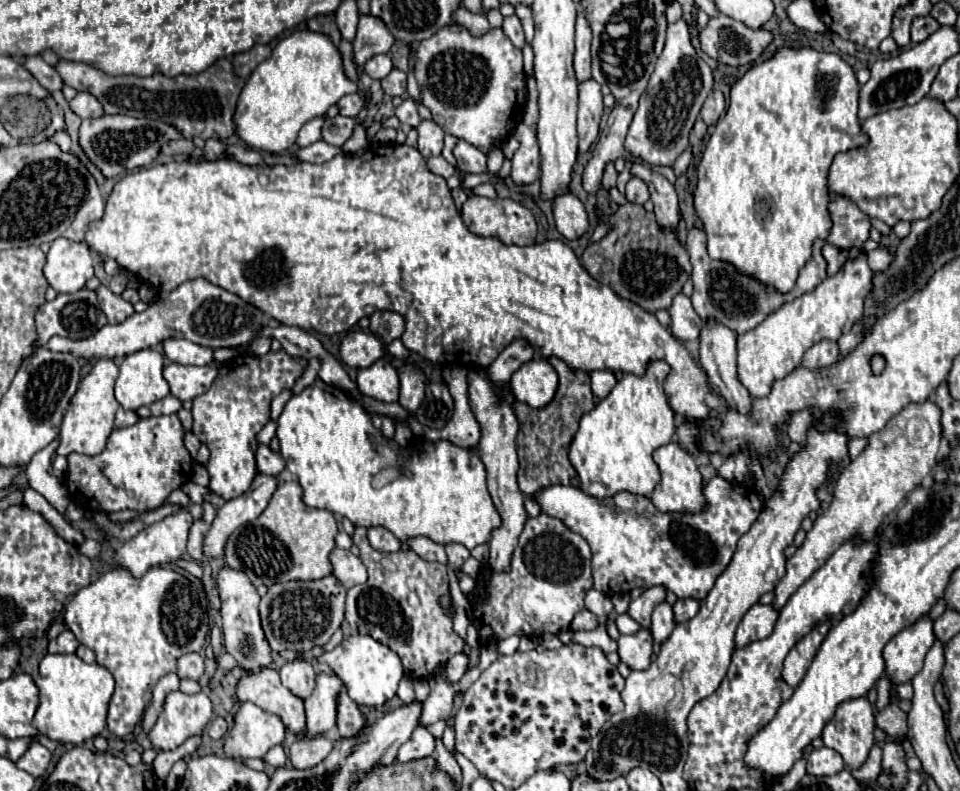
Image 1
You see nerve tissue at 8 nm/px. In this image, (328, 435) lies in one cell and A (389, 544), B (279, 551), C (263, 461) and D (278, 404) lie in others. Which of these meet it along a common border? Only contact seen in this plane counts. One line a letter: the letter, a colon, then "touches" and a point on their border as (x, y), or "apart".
A: touches (387, 530)
B: touches (310, 506)
C: touches (283, 459)
D: touches (284, 406)

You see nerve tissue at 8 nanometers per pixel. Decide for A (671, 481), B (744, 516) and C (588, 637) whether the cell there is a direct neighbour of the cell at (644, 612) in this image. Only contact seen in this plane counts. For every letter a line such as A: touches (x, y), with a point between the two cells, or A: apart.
A: apart
B: touches (654, 586)
C: apart

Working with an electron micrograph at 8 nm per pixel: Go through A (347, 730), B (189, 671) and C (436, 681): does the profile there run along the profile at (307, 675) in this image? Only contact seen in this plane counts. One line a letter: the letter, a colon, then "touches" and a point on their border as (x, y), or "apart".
A: apart
B: apart
C: apart

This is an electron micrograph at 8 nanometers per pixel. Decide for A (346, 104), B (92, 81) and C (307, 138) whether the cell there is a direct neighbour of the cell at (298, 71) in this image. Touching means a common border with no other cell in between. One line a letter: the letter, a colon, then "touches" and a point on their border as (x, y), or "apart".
A: touches (346, 94)
B: touches (235, 107)
C: touches (304, 124)

